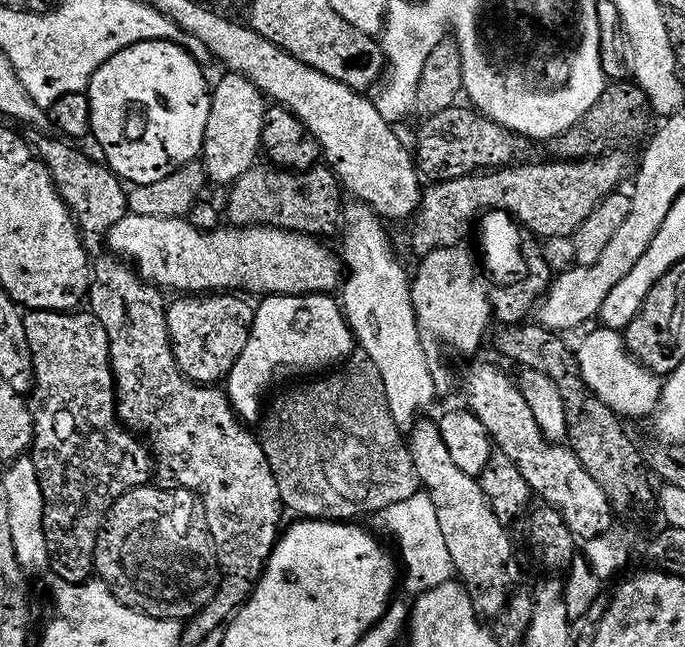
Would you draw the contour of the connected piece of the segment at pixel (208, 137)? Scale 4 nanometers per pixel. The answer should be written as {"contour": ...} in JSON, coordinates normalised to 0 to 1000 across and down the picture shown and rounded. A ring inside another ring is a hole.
{"contour":[[[327,114],[317,130],[314,125],[308,144],[309,168],[307,189],[301,189],[295,252],[311,286],[337,287],[359,263],[375,258],[374,246],[381,246],[388,150],[349,114]]]}

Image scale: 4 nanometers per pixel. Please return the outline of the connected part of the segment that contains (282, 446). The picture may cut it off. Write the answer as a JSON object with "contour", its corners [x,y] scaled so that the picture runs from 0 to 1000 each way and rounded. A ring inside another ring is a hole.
{"contour":[[[515,543],[514,549],[501,558],[495,567],[461,586],[467,584],[469,587],[461,587],[457,594],[444,594],[439,600],[429,601],[428,606],[415,606],[397,626],[393,623],[384,638],[382,654],[377,662],[377,679],[385,692],[388,708],[394,714],[394,726],[400,726],[400,739],[406,745],[406,757],[416,787],[422,793],[429,791],[432,793],[429,796],[441,801],[514,807],[524,802],[523,798],[546,791],[547,794],[556,794],[566,784],[588,776],[593,770],[600,770],[607,760],[615,759],[616,750],[610,739],[610,726],[604,726],[604,708],[599,702],[584,657],[575,652],[569,621],[564,615],[564,597],[558,597],[558,578],[552,578],[552,566],[546,566],[543,555],[533,544]]]}

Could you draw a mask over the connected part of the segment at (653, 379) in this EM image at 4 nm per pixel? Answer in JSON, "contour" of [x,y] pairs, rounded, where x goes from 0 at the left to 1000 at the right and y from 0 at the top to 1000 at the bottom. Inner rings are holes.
{"contour":[[[872,505],[872,513],[864,513],[844,536],[844,555],[847,560],[847,577],[855,590],[855,597],[861,606],[885,621],[885,628],[891,628],[899,635],[899,641],[907,646],[915,643],[943,643],[956,638],[964,629],[964,609],[966,604],[965,583],[956,575],[949,575],[937,567],[933,560],[917,546],[917,535],[911,529],[909,518],[898,507]]]}

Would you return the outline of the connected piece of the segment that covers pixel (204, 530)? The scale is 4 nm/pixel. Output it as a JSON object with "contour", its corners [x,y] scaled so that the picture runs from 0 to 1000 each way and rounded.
{"contour":[[[212,751],[190,757],[158,791],[142,828],[139,889],[185,940],[226,958],[273,961],[302,937],[321,910],[321,870],[301,807],[298,777],[270,754]]]}

